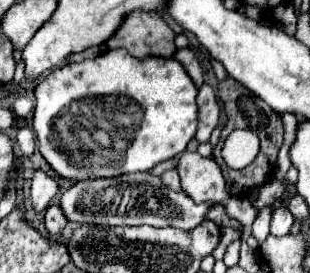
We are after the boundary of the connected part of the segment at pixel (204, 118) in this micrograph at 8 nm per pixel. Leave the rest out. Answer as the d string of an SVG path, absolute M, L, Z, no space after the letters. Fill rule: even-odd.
M203 83L203 87L199 89L197 105L199 105L201 115L199 115L199 129L197 129L195 139L199 143L207 143L213 129L217 127L219 113L221 113L221 105L217 101L217 91L209 83Z

